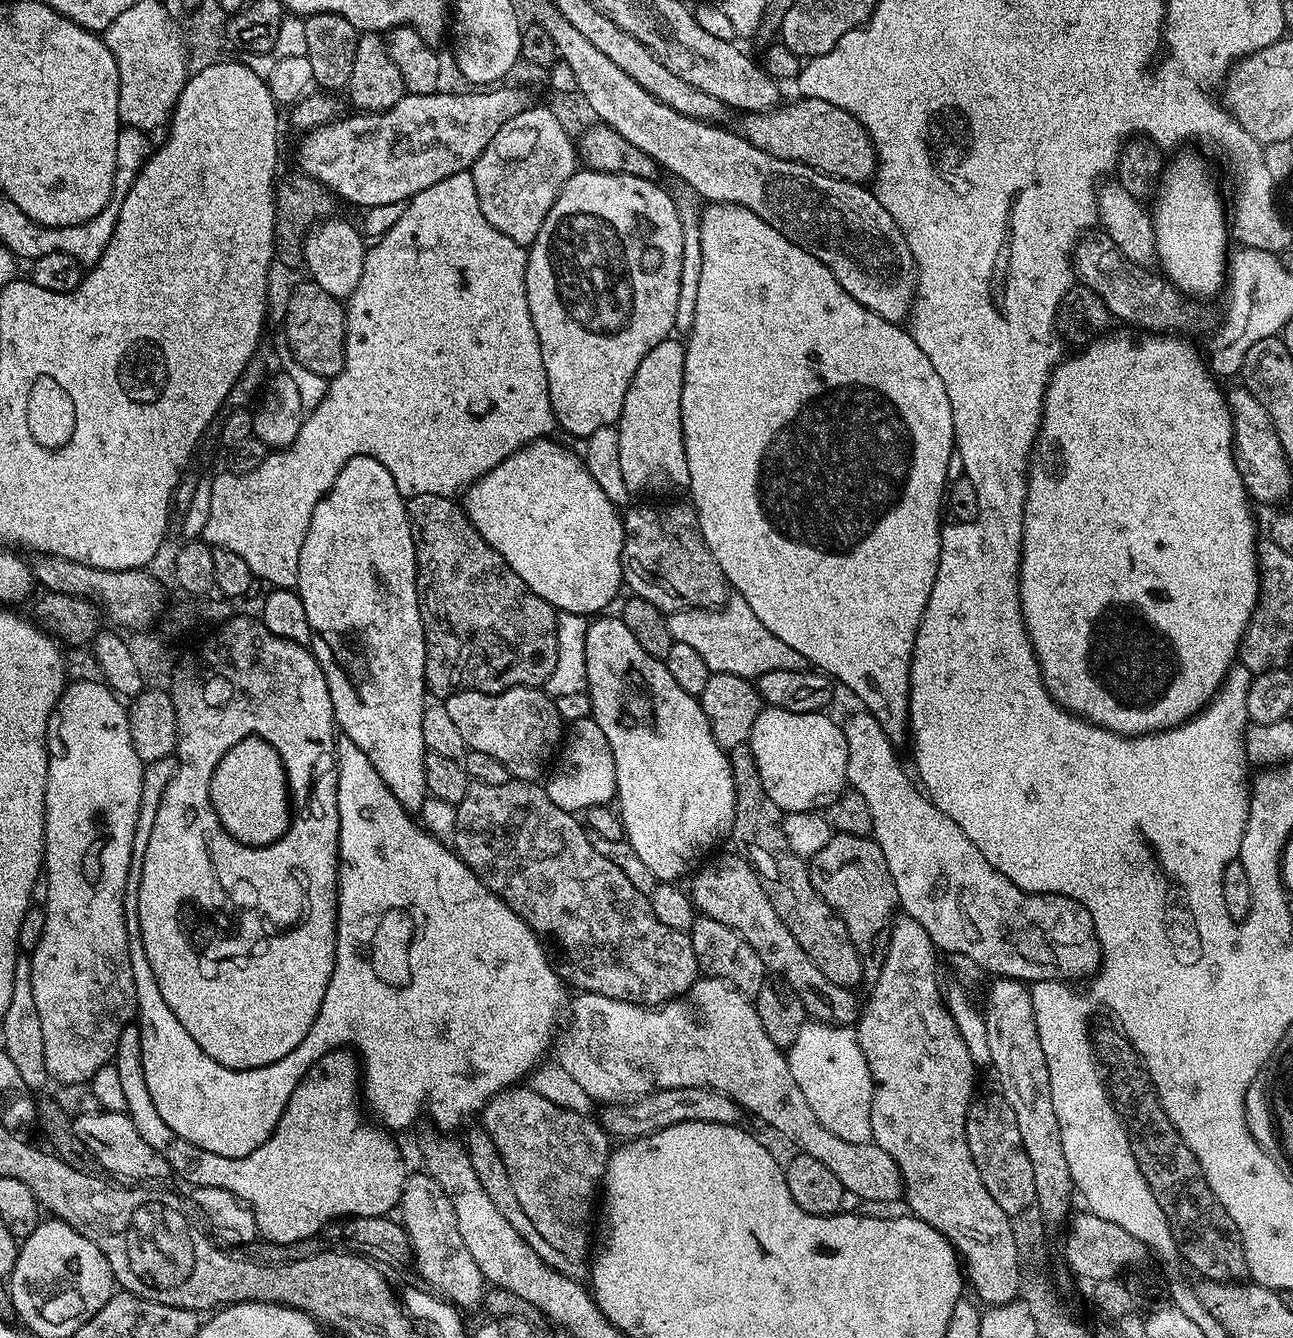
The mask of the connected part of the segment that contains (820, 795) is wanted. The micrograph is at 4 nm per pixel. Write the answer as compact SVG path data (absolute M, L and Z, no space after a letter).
M764 706L748 736L762 786L783 813L820 812L845 791L848 751L844 730L824 715L828 714Z

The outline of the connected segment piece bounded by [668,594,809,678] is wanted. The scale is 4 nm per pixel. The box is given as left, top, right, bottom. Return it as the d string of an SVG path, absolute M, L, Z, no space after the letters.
M732 594L718 608L686 608L682 612L673 612L668 616L668 629L675 642L686 642L686 646L698 650L702 654L702 662L706 662L709 673L725 672L726 674L738 674L749 678L759 678L762 674L770 674L770 670L790 670L791 672L802 672L809 667L806 658L798 654L791 646L786 646L782 638L774 638L762 622L750 610L746 598Z

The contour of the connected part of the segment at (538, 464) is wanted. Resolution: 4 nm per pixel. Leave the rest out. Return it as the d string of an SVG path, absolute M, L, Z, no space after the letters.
M555 439L533 440L525 448L510 454L498 466L491 468L480 480L463 493L462 504L472 525L482 538L542 598L560 612L573 612L588 618L600 614L622 589L622 546L624 521L617 505L602 494L598 482L590 478L583 459L568 448L555 444Z

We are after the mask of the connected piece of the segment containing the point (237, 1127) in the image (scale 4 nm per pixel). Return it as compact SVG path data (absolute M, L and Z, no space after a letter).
M343 734L336 738L336 758L338 761L338 818L340 819L340 875L338 877L338 899L336 902L336 961L330 978L330 986L326 986L326 998L322 998L322 1006L318 1018L314 1018L314 1026L310 1026L310 1034L286 1054L286 1058L278 1058L270 1066L262 1066L254 1070L230 1070L194 1042L190 1034L186 1034L182 1022L174 1018L170 1006L166 1006L162 998L162 990L158 990L158 982L154 976L154 970L150 968L150 962L146 956L146 950L142 944L142 938L136 934L130 939L130 962L134 970L134 986L136 987L136 1011L142 1038L142 1070L146 1070L146 1090L150 1090L150 1098L154 1102L154 1110L178 1138L186 1138L194 1142L202 1150L210 1150L210 1154L218 1154L222 1158L242 1158L258 1146L262 1146L272 1137L272 1131L278 1126L280 1116L288 1105L288 1100L294 1094L298 1082L322 1058L334 1048L348 1048L351 1046L358 1053L362 1061L362 1086L366 1104L372 1107L371 1115L385 1129L397 1130L396 1128L408 1128L420 1116L420 1111L425 1108L432 1115L432 1120L437 1124L437 1129L452 1130L463 1122L467 1116L483 1113L489 1100L493 1100L500 1092L507 1092L509 1088L519 1085L520 1080L529 1075L545 1059L548 1047L553 1047L552 1031L556 1028L556 1015L560 1012L560 1003L564 1000L564 984L560 981L558 973L552 969L548 961L548 952L544 949L545 941L537 936L506 902L502 902L497 896L483 884L466 866L466 862L456 855L455 851L445 841L436 839L432 833L425 830L414 819L413 813L408 812L400 805L398 798L390 794L390 786L382 782L378 770L370 766L370 758L350 742L350 738Z

